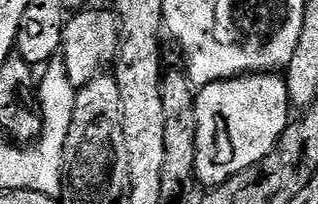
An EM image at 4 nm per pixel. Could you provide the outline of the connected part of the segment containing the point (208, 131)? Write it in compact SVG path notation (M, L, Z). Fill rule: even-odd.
M252 72L214 81L198 89L197 158L195 178L200 185L218 186L249 170L275 148L293 116L286 79L270 72Z

